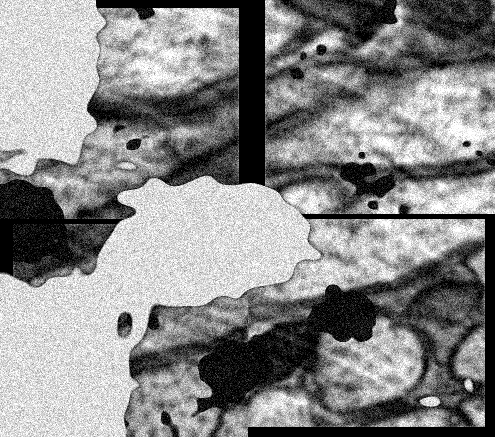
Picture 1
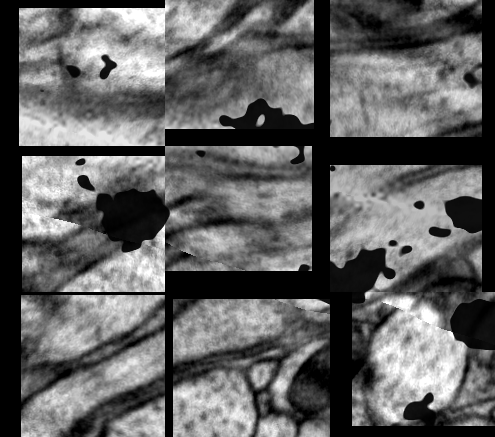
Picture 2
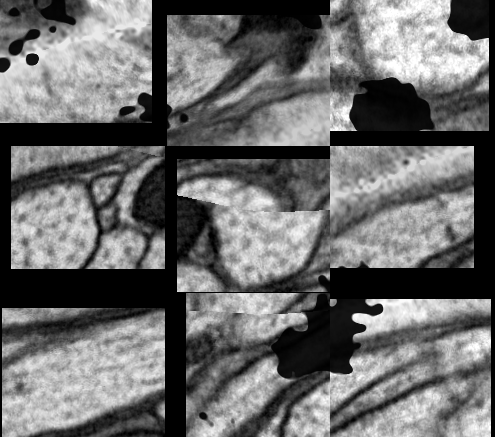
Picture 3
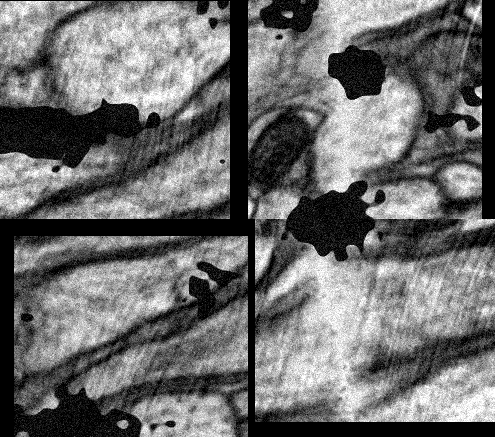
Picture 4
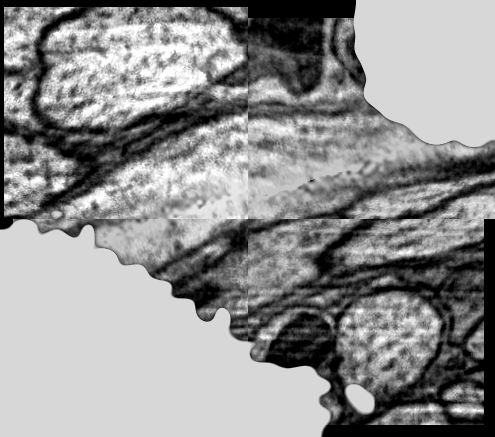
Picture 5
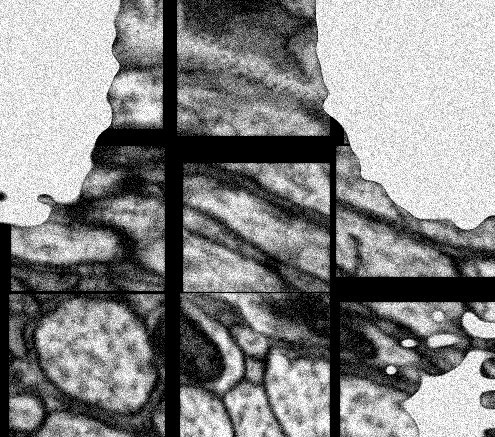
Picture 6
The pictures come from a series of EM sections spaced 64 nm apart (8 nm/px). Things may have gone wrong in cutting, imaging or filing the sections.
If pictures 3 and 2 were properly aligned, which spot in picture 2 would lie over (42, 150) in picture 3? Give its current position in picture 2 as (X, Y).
(197, 336)

